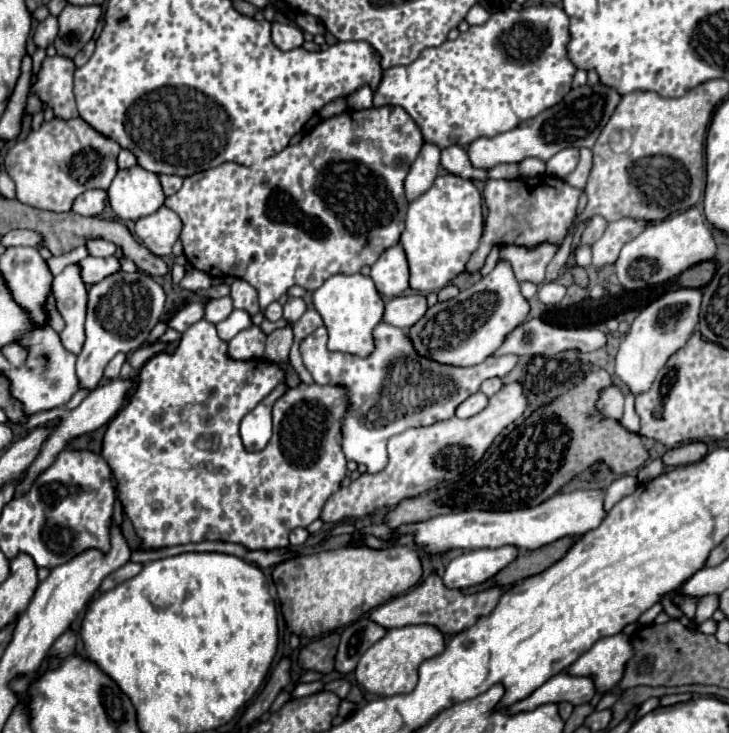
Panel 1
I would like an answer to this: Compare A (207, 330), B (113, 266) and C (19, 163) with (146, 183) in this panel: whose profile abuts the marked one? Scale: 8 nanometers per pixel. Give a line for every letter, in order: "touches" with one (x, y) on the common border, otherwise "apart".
A: apart
B: apart
C: touches (112, 180)

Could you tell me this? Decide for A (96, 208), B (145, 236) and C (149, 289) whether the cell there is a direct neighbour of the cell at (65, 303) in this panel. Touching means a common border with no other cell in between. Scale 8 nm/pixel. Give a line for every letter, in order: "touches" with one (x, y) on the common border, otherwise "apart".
A: apart
B: apart
C: touches (85, 321)

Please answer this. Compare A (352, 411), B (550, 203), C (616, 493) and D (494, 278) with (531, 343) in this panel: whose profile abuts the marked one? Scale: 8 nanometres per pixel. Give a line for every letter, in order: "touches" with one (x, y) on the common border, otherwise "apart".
A: touches (506, 354)
B: apart
C: apart
D: touches (509, 334)

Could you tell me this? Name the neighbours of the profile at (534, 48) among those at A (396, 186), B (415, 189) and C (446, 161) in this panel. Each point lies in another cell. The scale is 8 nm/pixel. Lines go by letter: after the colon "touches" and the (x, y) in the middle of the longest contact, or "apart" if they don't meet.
A: touches (409, 116)
B: touches (433, 144)
C: touches (454, 144)

